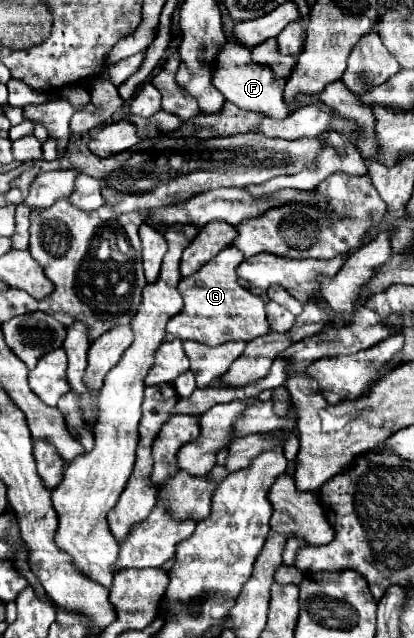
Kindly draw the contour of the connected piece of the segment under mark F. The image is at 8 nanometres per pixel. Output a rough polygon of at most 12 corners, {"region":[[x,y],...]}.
{"region":[[228,42],[214,84],[238,108],[286,118],[316,96],[284,102],[286,80],[256,66],[250,50]]}

